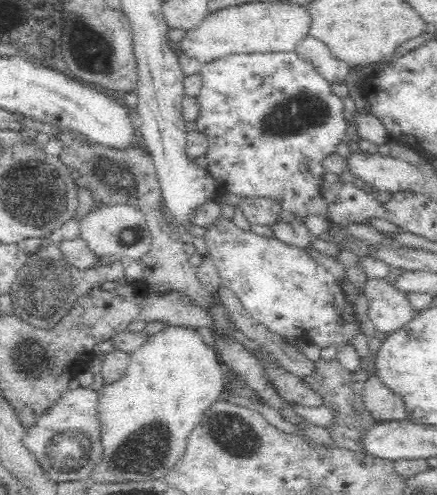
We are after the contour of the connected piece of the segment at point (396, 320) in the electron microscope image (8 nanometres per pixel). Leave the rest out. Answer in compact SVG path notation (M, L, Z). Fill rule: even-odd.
M367 277L364 294L370 321L376 330L385 335L406 325L419 313L412 307L407 295L398 292L385 279Z

